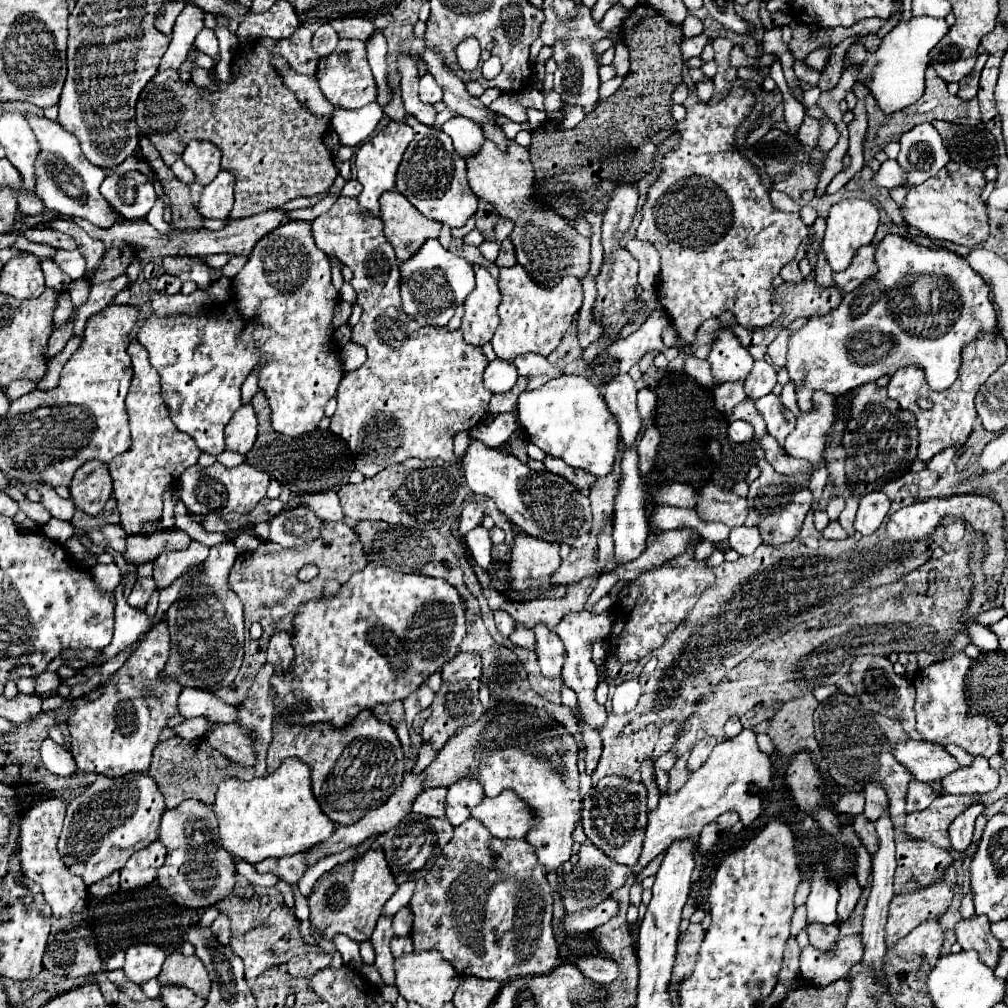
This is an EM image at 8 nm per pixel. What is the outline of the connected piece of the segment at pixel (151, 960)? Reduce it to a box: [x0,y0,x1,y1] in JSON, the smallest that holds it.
[124,944,164,984]

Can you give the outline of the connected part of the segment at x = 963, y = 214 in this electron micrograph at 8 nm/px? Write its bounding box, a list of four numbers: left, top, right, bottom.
[900,162,988,246]

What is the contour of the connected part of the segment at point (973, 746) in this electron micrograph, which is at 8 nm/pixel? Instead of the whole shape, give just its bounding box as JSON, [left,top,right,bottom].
[914,652,1000,758]

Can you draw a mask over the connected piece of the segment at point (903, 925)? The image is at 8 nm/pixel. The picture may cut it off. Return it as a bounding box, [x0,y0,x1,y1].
[884,882,954,946]

